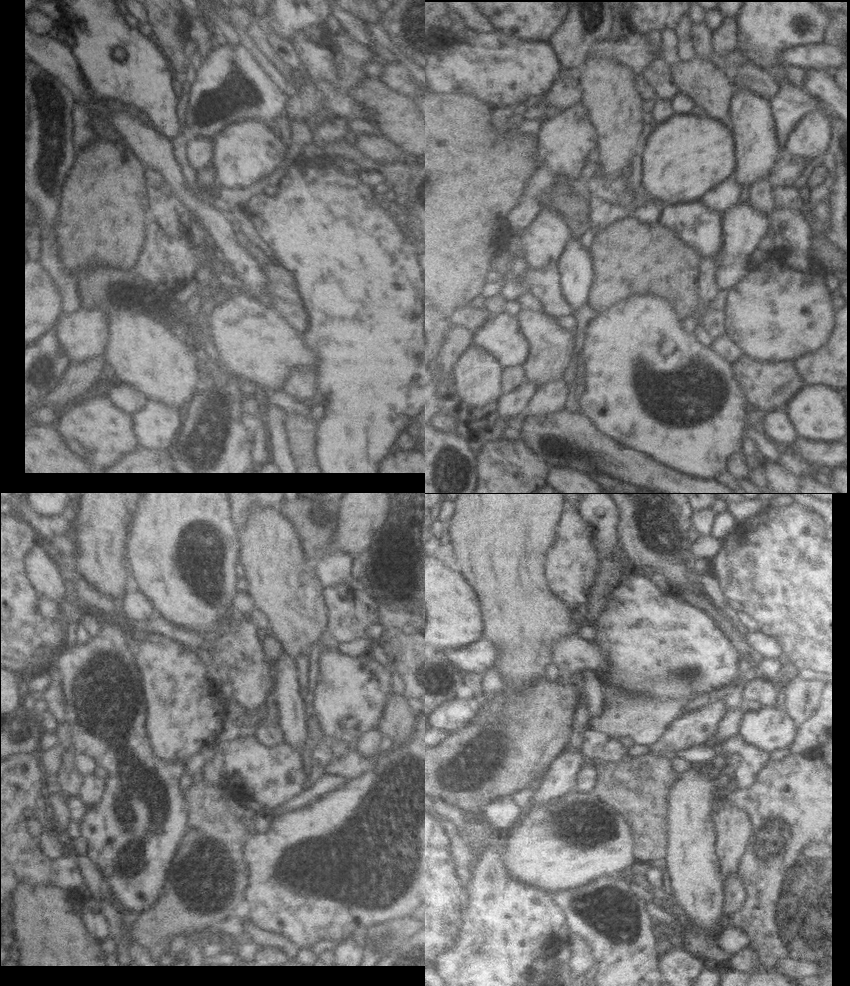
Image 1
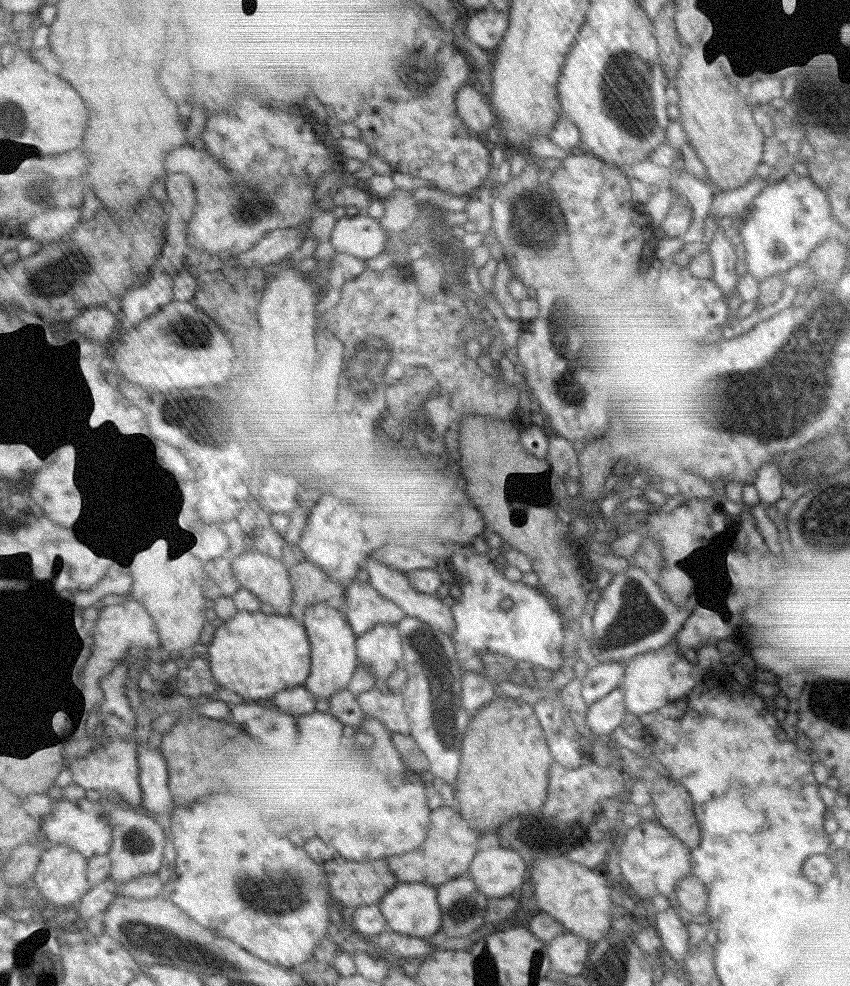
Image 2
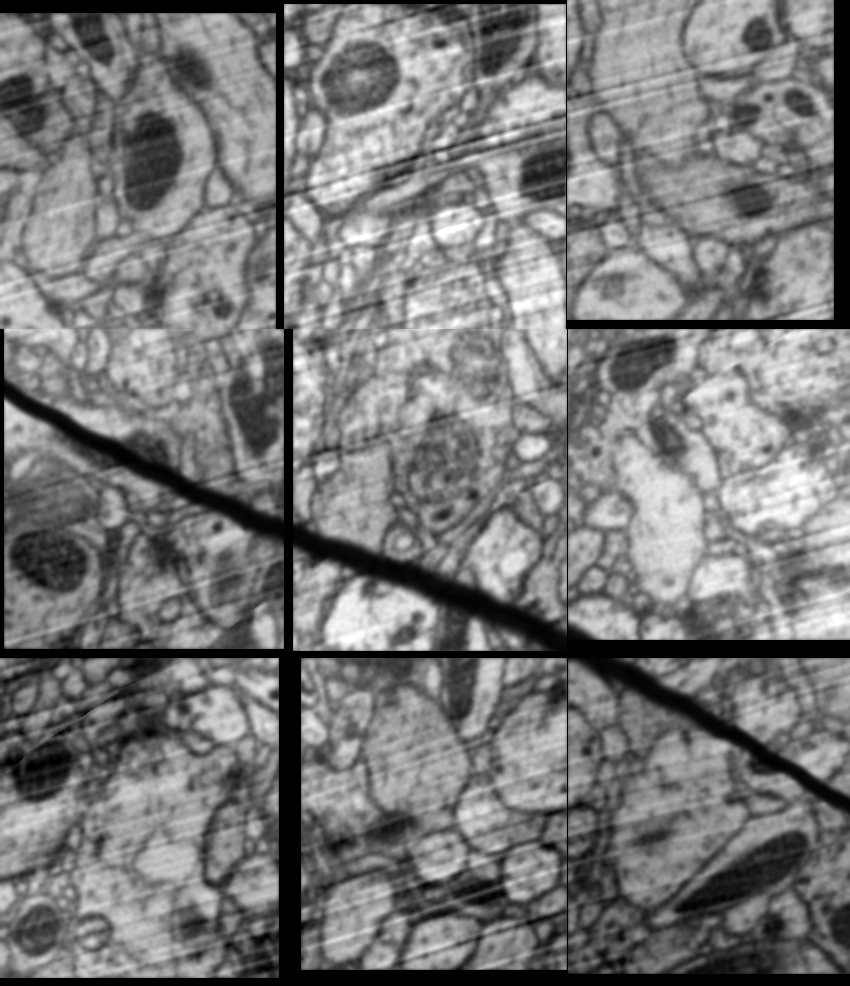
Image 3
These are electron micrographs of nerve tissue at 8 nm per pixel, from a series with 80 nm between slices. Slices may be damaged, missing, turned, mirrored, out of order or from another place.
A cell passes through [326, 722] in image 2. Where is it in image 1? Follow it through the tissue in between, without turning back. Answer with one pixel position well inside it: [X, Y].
[744, 228]

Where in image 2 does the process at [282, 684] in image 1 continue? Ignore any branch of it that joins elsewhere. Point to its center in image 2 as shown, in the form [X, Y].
[721, 249]

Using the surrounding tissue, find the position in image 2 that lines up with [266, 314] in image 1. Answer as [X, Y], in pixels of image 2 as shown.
[666, 836]

